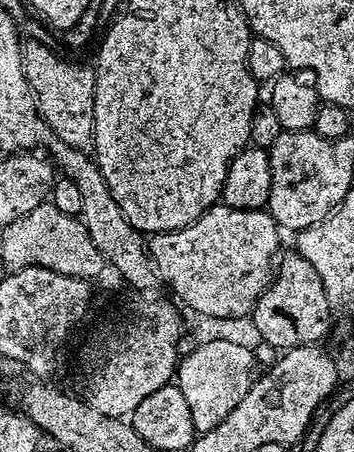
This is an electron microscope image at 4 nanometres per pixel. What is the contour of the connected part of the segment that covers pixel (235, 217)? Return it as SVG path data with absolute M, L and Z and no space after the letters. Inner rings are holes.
M217 203L210 207L204 214L191 223L188 227L183 227L176 231L164 231L153 234L148 241L150 249L150 259L154 263L155 271L158 272L159 278L178 295L179 299L184 301L195 314L212 316L212 317L246 317L249 316L261 298L263 292L270 287L270 283L276 274L276 262L280 253L278 245L280 243L281 230L278 223L272 218L267 210L238 210L228 207L226 204Z

